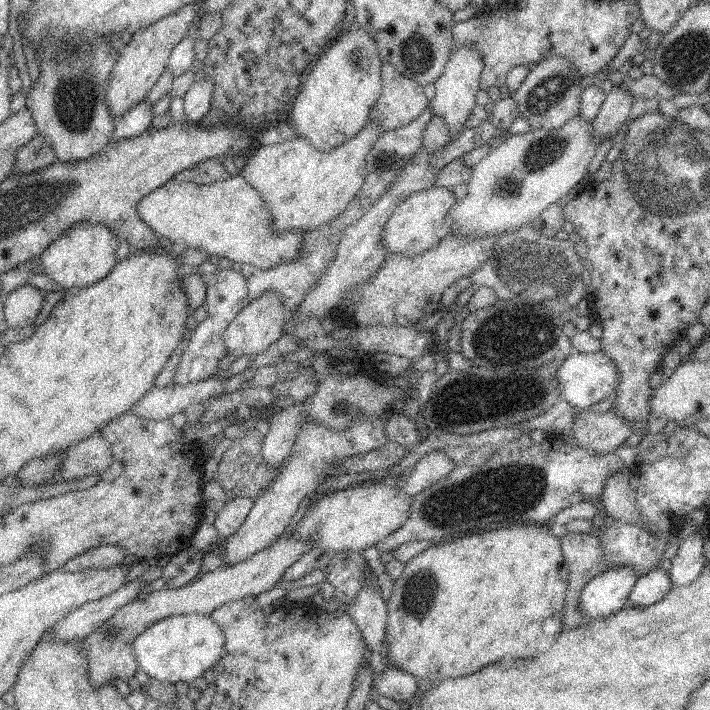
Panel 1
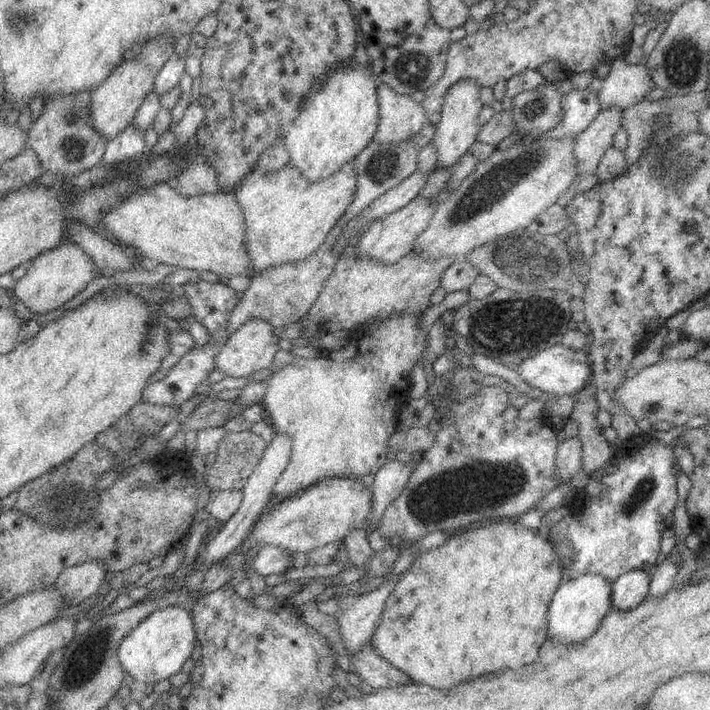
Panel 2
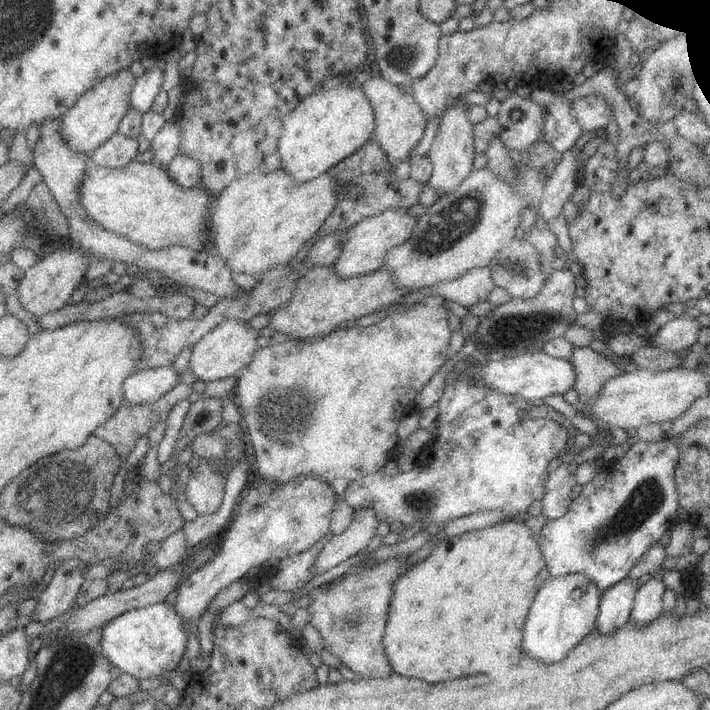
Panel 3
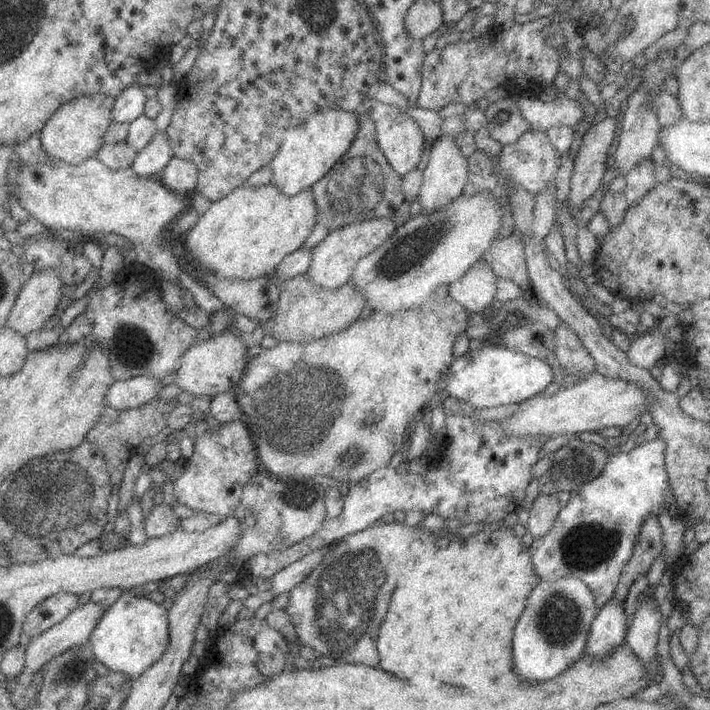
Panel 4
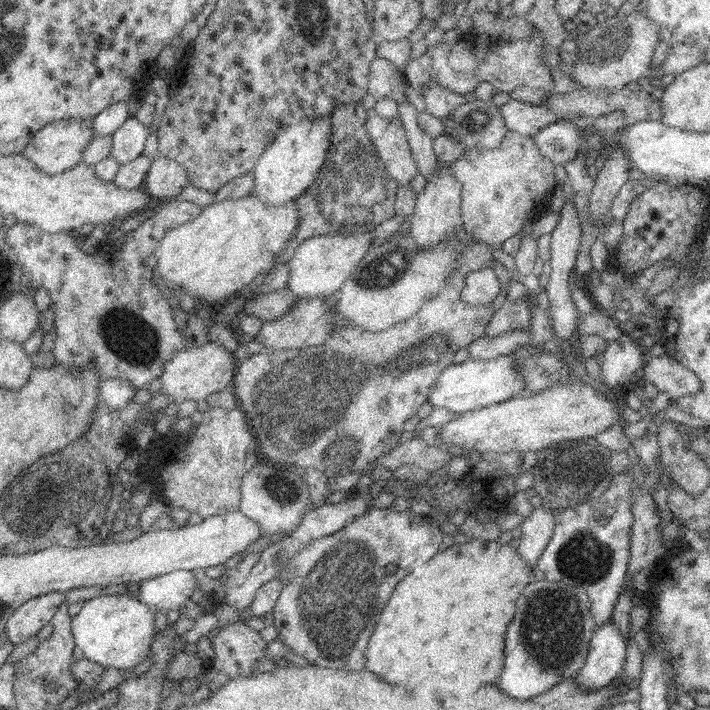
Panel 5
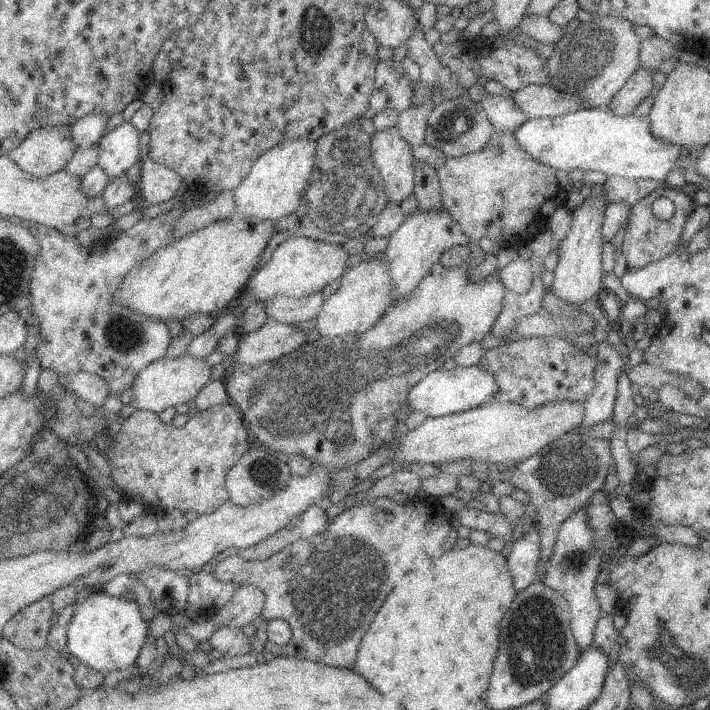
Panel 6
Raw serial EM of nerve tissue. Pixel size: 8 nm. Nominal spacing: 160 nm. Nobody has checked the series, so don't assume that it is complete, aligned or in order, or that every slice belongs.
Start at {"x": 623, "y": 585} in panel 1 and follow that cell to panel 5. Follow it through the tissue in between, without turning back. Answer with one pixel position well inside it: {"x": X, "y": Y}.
{"x": 547, "y": 646}

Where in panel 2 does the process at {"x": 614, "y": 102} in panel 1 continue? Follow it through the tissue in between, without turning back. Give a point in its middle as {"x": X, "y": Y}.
{"x": 597, "y": 138}

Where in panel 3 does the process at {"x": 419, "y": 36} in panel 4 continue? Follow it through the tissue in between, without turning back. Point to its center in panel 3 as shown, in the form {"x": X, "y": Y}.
{"x": 436, "y": 5}

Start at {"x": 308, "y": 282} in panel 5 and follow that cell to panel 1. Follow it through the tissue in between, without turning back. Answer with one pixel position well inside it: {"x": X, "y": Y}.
{"x": 424, "y": 218}

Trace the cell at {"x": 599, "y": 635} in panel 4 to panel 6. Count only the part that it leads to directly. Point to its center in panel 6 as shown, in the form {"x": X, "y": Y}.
{"x": 583, "y": 685}

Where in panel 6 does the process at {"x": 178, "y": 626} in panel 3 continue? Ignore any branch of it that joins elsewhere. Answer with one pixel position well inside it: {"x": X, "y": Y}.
{"x": 108, "y": 633}

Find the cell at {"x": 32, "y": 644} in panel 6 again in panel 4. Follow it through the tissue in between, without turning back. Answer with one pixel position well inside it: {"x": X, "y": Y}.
{"x": 52, "y": 612}

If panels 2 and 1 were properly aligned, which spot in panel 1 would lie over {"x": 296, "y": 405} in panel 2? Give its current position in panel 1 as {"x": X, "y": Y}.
{"x": 285, "y": 406}

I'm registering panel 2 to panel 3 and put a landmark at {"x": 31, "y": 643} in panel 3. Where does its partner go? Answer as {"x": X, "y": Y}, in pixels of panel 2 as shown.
{"x": 34, "y": 652}

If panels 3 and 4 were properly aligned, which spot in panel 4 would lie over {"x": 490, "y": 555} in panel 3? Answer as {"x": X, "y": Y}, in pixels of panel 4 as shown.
{"x": 490, "y": 558}

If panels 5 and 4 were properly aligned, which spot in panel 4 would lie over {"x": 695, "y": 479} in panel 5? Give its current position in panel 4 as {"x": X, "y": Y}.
{"x": 691, "y": 471}

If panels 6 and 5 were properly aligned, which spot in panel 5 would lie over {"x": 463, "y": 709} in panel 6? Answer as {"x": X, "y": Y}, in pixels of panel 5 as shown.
{"x": 463, "y": 708}

